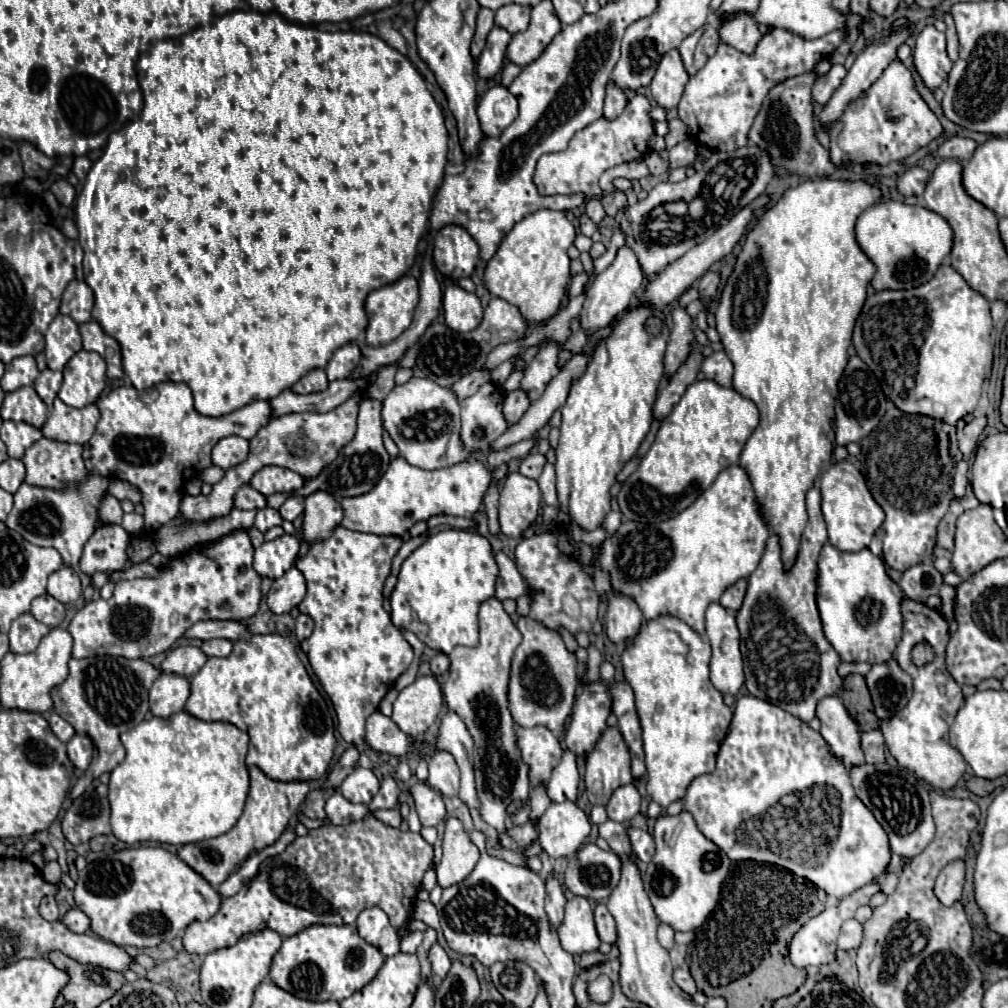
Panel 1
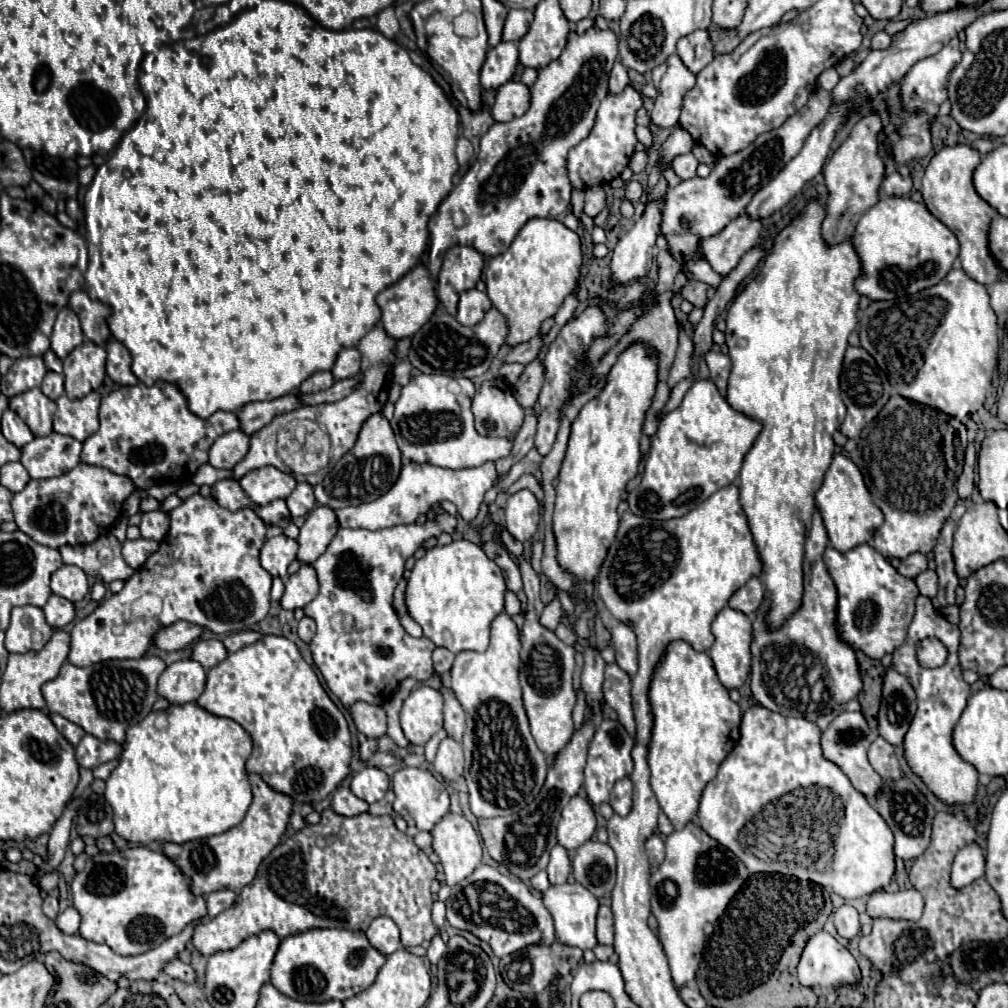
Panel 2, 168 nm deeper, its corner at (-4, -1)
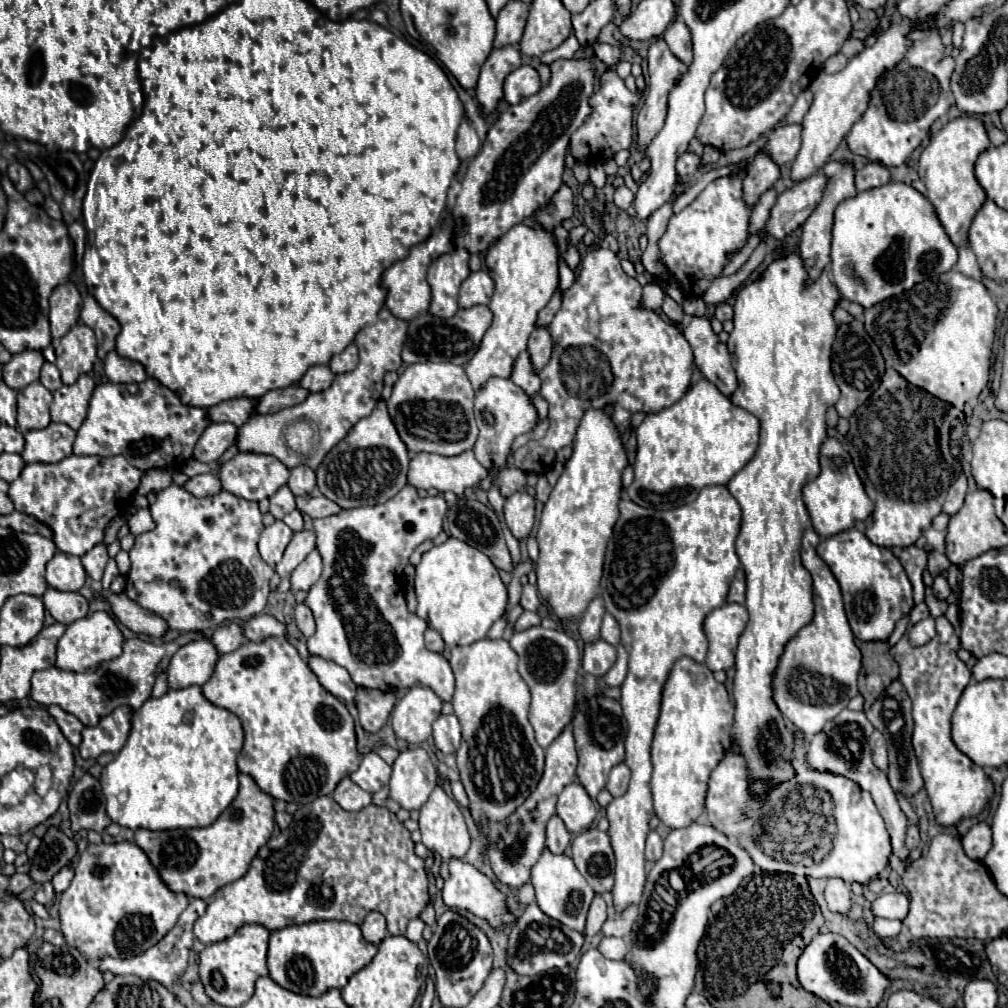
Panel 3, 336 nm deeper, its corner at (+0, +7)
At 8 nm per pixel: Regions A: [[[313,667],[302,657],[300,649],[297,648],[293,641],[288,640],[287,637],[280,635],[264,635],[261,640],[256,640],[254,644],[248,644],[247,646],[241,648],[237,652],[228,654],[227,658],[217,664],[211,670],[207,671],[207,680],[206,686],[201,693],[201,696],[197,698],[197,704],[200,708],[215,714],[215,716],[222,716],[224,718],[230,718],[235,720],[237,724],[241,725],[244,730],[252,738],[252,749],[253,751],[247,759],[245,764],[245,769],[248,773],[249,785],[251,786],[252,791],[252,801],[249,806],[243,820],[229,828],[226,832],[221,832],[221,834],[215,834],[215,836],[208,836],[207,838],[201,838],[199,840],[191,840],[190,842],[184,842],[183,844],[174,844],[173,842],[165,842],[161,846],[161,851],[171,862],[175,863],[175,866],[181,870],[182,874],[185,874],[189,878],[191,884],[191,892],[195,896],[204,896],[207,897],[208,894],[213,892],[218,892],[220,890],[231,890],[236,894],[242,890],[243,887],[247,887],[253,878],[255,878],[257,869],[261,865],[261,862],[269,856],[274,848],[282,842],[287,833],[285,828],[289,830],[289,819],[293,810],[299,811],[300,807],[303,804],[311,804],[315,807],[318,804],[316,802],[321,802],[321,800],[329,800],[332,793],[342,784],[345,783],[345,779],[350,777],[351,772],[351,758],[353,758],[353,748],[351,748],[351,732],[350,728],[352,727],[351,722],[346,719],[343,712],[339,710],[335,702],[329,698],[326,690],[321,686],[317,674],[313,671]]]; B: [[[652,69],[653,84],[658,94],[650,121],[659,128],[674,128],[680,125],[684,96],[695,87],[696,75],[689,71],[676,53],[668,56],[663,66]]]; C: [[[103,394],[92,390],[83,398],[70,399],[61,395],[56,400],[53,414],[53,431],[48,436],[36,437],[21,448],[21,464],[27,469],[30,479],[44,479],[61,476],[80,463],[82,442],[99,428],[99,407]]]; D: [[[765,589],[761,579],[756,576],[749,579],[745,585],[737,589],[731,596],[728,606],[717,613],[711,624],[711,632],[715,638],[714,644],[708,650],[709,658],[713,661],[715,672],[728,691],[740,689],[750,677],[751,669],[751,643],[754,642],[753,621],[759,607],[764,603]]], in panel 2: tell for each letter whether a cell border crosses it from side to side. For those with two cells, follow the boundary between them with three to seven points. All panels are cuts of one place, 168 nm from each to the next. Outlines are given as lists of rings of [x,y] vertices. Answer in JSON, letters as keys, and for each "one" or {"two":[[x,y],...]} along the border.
{"A":{"two":[[248,773],[256,773],[272,789],[286,795],[292,801],[294,809]]},"B":"one","C":{"two":[[54,432],[57,431],[70,435],[81,443]]},"D":{"two":[[728,606],[739,609],[752,617]]}}

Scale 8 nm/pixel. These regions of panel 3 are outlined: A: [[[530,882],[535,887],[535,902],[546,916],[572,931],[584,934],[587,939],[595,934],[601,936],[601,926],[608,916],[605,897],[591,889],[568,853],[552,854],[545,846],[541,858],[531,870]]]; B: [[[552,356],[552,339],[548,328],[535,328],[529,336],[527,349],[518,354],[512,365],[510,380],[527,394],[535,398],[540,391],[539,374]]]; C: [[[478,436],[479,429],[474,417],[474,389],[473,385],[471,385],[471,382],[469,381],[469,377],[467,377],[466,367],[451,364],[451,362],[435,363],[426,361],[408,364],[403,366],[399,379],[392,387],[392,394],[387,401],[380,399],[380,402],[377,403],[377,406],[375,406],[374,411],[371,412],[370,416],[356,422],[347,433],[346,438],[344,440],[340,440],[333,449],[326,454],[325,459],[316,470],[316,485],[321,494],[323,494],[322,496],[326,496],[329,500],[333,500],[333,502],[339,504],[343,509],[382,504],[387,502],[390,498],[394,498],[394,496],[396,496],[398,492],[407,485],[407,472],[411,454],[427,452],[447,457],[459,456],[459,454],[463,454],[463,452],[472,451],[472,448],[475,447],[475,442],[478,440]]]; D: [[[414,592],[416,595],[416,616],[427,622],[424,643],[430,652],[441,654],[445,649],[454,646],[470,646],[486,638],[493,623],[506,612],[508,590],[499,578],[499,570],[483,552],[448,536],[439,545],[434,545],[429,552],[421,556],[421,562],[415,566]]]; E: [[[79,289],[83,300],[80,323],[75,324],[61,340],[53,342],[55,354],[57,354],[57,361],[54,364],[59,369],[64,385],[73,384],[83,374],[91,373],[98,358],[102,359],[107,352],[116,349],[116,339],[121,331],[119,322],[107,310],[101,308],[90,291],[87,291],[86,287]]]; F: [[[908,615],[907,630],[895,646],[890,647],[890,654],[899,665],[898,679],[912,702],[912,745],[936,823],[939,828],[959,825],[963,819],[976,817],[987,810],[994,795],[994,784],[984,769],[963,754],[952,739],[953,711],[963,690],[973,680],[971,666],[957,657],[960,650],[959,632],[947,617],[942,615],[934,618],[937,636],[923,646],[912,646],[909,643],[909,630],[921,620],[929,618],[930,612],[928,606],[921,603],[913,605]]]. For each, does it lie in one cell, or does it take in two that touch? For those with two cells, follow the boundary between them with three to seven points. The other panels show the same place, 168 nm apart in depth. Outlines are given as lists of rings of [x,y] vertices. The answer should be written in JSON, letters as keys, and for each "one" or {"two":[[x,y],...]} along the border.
{"A":{"two":[[596,894],[588,907],[584,933]]},"B":{"two":[[526,350],[532,371],[537,375]]},"C":{"two":[[386,401],[385,405],[388,416],[400,440],[410,454]]},"D":{"two":[[428,628],[432,628],[449,647]]},"E":{"two":[[80,323],[84,323],[94,333],[98,357]]},"F":"one"}

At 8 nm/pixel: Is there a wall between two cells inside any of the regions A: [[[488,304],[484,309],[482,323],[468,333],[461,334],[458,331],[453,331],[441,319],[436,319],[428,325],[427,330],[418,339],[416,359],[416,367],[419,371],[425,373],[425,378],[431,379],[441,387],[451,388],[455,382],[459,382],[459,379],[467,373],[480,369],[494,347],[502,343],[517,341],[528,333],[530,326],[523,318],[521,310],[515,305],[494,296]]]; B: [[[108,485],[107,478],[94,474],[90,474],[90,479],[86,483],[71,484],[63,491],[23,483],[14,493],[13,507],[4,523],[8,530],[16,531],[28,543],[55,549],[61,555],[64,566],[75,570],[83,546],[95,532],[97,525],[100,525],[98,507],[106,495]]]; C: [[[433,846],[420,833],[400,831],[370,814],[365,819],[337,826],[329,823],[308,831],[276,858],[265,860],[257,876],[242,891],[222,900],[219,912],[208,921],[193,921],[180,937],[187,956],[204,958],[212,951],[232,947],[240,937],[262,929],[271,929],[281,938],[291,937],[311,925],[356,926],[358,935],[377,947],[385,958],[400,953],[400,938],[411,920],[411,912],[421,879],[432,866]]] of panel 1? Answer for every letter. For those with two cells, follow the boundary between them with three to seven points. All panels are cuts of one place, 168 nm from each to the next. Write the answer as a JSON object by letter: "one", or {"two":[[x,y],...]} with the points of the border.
{"A":"one","B":"one","C":{"two":[[356,925],[356,917],[365,908],[377,906],[400,935]]}}

